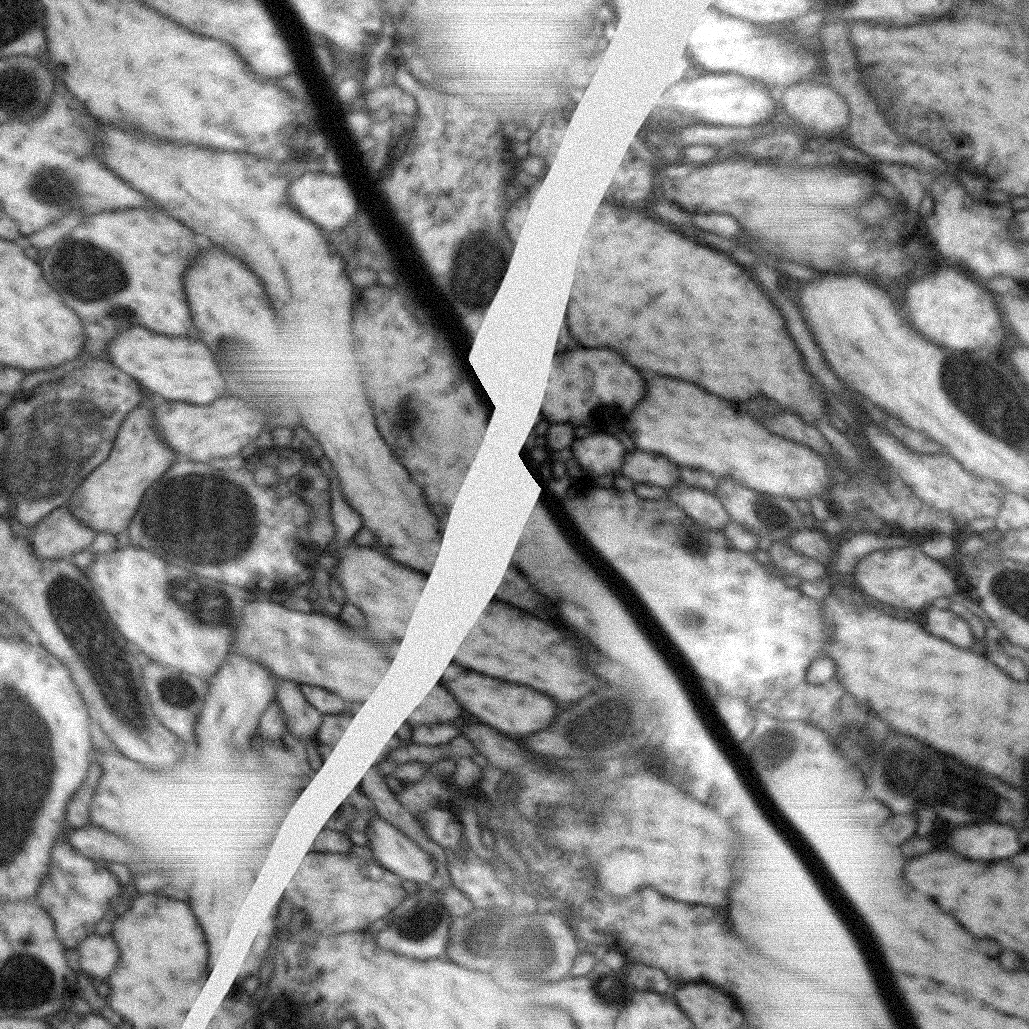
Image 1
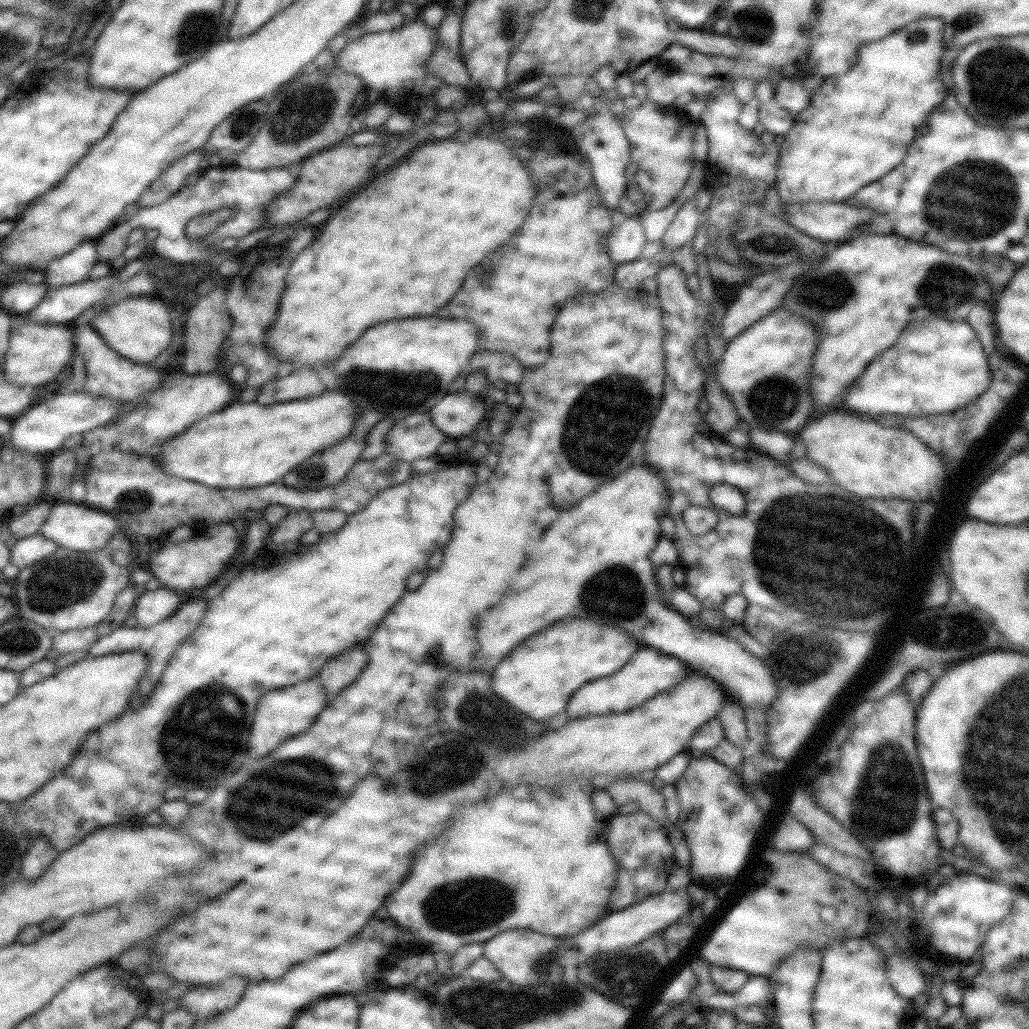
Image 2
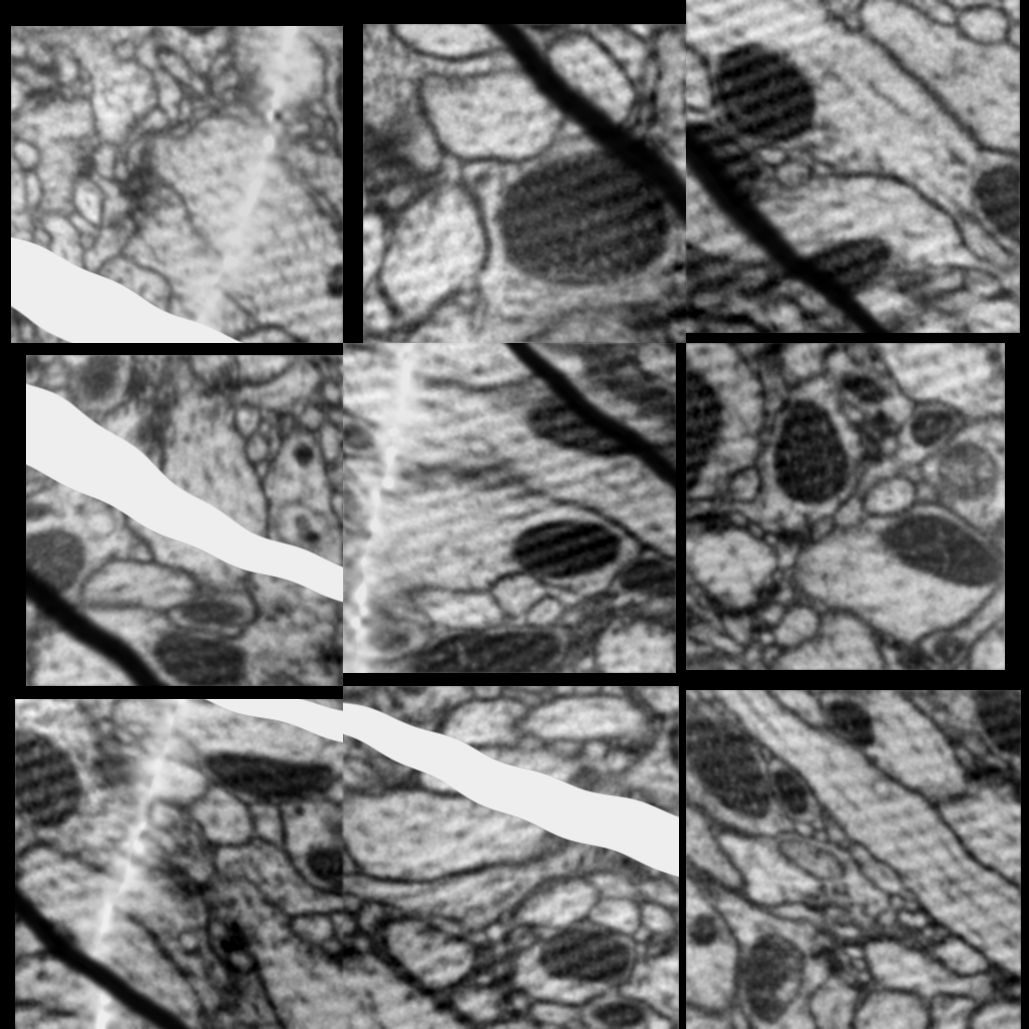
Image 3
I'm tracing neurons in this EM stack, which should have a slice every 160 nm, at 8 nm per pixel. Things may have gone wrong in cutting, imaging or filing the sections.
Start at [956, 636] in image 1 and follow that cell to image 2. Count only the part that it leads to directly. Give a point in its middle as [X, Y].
[153, 607]

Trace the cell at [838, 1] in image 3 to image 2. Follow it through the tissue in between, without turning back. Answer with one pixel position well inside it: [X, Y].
[159, 643]

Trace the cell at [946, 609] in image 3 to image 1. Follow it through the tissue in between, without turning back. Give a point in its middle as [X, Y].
[343, 893]

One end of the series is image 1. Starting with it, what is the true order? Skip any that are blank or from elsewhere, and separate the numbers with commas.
1, 2, 3

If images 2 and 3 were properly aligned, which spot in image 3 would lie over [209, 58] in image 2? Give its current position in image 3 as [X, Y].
[826, 732]

